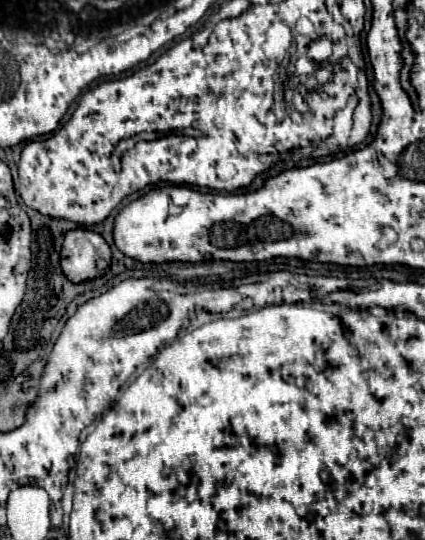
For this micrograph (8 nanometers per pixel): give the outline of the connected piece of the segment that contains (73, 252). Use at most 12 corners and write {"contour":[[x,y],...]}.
{"contour":[[98,232],[66,234],[60,266],[70,282],[96,278],[110,246]]}

